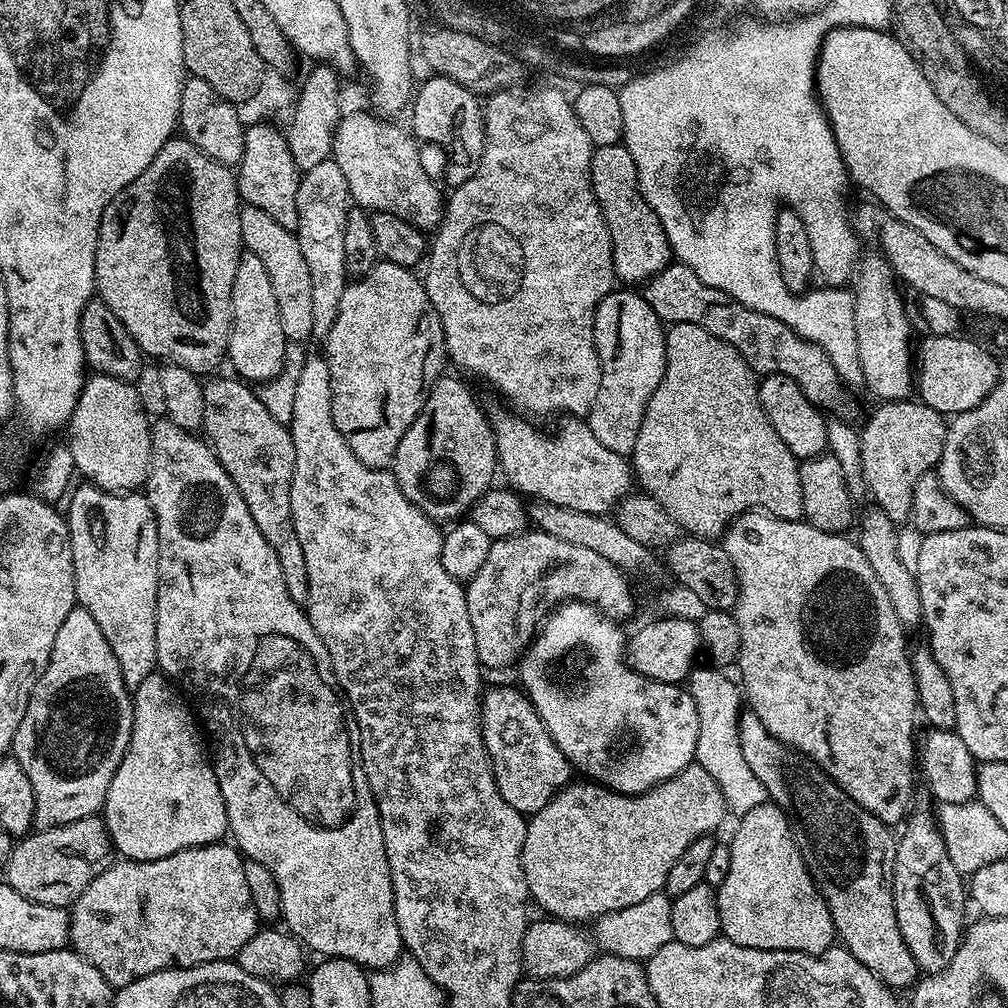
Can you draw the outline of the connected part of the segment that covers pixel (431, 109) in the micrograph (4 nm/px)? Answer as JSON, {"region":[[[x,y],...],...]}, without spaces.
{"region":[[[429,75],[424,85],[417,87],[410,104],[412,128],[410,132],[417,141],[437,144],[448,151],[448,169],[444,176],[449,185],[466,182],[474,174],[484,149],[484,120],[476,113],[472,95],[456,80],[441,75]]]}

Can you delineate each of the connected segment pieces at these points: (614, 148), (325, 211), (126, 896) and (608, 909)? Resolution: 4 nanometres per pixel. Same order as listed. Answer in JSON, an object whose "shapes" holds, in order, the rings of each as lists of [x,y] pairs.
{"shapes":[[[[623,142],[596,148],[590,162],[590,174],[594,198],[610,234],[616,280],[625,280],[628,286],[651,280],[673,259],[672,247],[658,222],[658,214],[654,214],[640,193],[638,170],[634,166],[634,158],[630,158],[630,150]]],[[[335,159],[318,162],[318,166],[302,173],[298,186],[298,226],[294,231],[302,246],[302,258],[306,258],[306,266],[310,266],[314,297],[314,333],[320,338],[327,337],[330,326],[338,315],[338,302],[342,302],[342,294],[350,280],[350,273],[344,269],[349,207],[348,183],[342,170],[338,170]]],[[[217,842],[203,848],[183,848],[157,860],[113,863],[71,905],[71,947],[89,960],[114,990],[167,968],[193,968],[215,960],[232,960],[258,931],[244,861],[231,843]]],[[[695,762],[687,764],[678,774],[674,774],[668,780],[663,780],[656,787],[643,792],[640,796],[623,796],[620,792],[613,792],[607,787],[599,788],[596,784],[576,784],[571,783],[563,791],[557,793],[556,797],[546,806],[542,806],[542,810],[531,813],[528,820],[528,829],[526,830],[526,842],[524,849],[520,855],[520,865],[524,867],[524,881],[528,883],[529,897],[540,908],[545,908],[549,917],[565,922],[580,922],[576,920],[588,920],[599,918],[622,910],[626,906],[634,906],[638,902],[642,902],[642,898],[650,898],[650,894],[661,891],[666,882],[666,874],[670,874],[670,866],[674,866],[674,862],[678,862],[678,858],[682,858],[682,850],[686,850],[686,846],[690,846],[690,842],[694,842],[699,836],[707,836],[715,833],[715,828],[723,822],[726,817],[726,809],[724,807],[724,799],[722,792],[718,790],[718,784],[714,782],[714,778],[710,778],[710,774],[706,774],[706,770],[702,770],[702,766]]]]}

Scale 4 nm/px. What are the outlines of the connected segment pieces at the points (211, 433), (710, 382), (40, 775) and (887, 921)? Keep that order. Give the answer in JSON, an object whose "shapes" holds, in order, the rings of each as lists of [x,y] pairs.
{"shapes":[[[[216,374],[205,379],[203,385],[203,435],[212,451],[215,452],[218,462],[226,470],[226,474],[230,474],[234,486],[238,486],[238,494],[242,494],[242,498],[246,502],[246,510],[250,510],[250,518],[254,518],[254,526],[258,526],[262,538],[266,538],[266,542],[270,542],[270,550],[274,550],[274,554],[278,554],[278,566],[282,566],[282,578],[286,578],[286,590],[290,590],[290,598],[301,602],[307,601],[306,557],[302,554],[302,542],[298,542],[298,534],[294,530],[290,510],[290,486],[294,478],[296,455],[289,425],[278,422],[278,418],[274,418],[270,414],[270,410],[266,410],[266,406],[262,406],[259,395],[239,378]]],[[[674,324],[664,333],[666,370],[658,390],[646,406],[642,430],[630,463],[635,479],[645,493],[656,500],[678,522],[678,526],[696,538],[716,538],[724,529],[749,510],[763,510],[779,520],[803,517],[802,482],[798,461],[778,438],[770,418],[760,404],[757,373],[726,342],[706,334],[702,326]]],[[[74,607],[70,614],[62,621],[58,634],[54,634],[54,650],[50,650],[50,662],[44,673],[38,678],[34,690],[30,694],[30,702],[26,706],[26,714],[22,714],[22,726],[18,726],[18,734],[14,734],[11,755],[26,770],[26,778],[30,778],[30,786],[34,790],[34,818],[35,827],[43,830],[57,828],[70,822],[78,822],[78,818],[97,815],[104,807],[104,799],[110,790],[110,782],[122,762],[132,737],[132,692],[122,682],[122,670],[118,670],[118,658],[114,658],[114,650],[110,650],[110,642],[106,642],[98,622],[82,607]]],[[[751,710],[741,711],[738,734],[742,742],[742,755],[746,757],[750,770],[754,770],[758,782],[766,786],[768,800],[784,811],[784,816],[792,827],[796,848],[830,910],[839,943],[889,988],[899,990],[909,983],[908,988],[917,979],[918,969],[915,958],[902,938],[902,930],[898,930],[898,918],[894,910],[892,867],[896,861],[897,837],[893,829],[862,806],[858,806],[858,802],[849,798],[809,756],[797,752],[795,748],[789,748],[778,738],[771,736],[766,726],[762,726],[758,714]]]]}

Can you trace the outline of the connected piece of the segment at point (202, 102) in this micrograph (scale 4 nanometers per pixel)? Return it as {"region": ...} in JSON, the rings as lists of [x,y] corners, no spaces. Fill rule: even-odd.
{"region":[[[189,75],[182,86],[180,95],[179,131],[183,139],[189,140],[198,150],[202,150],[219,164],[239,165],[244,149],[245,121],[240,121],[241,109],[232,101],[222,98],[210,86],[210,82],[202,82],[202,78]]]}

